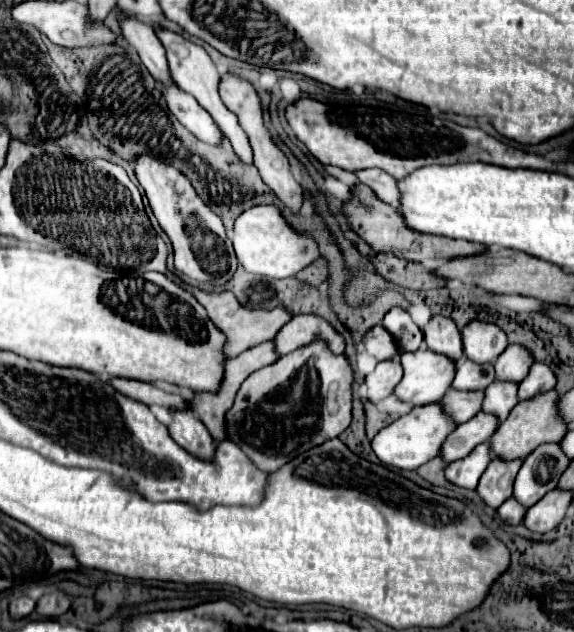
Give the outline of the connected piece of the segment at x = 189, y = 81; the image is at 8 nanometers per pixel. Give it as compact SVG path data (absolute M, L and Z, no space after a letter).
M154 25L154 31L158 33L164 49L166 49L166 59L168 59L168 65L170 65L170 75L174 77L174 83L184 89L186 93L194 95L196 101L212 115L212 119L216 121L216 125L222 129L222 133L230 139L234 151L238 153L238 157L244 161L244 163L252 163L252 149L250 149L250 143L248 143L248 137L246 133L242 131L242 127L238 125L238 119L232 111L226 109L226 105L222 103L220 99L220 93L218 93L218 83L220 83L220 73L218 69L214 67L212 59L208 57L208 53L204 51L204 47L184 39L182 35L174 33L174 31L168 31L164 29L162 25Z

